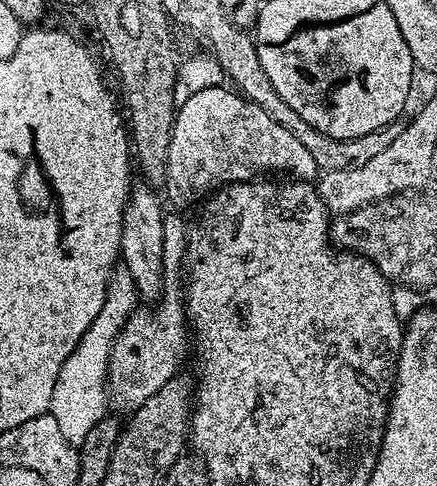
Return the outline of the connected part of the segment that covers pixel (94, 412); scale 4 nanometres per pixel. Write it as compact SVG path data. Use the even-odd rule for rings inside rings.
M116 263L107 283L105 303L101 306L101 314L97 314L97 318L93 318L89 330L85 330L85 334L81 334L81 342L77 342L77 346L73 346L73 354L63 358L63 365L57 374L57 386L53 386L53 398L51 399L49 414L53 418L57 418L57 426L61 429L61 435L65 437L65 442L76 446L83 444L89 435L89 430L93 430L93 426L97 426L97 422L101 422L101 418L108 415L107 371L109 370L109 354L113 350L113 342L117 338L117 334L121 334L125 322L137 310L139 303L139 291L133 282L133 274L129 274L129 270L123 263Z

